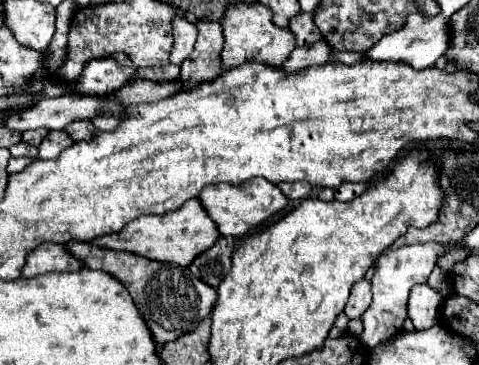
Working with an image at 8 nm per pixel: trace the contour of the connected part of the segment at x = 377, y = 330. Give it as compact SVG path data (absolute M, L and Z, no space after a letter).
M435 242L429 244L413 244L413 246L403 246L397 250L387 250L379 256L379 272L371 278L371 288L373 288L373 302L367 308L367 312L361 316L363 322L363 332L361 332L361 342L367 348L377 346L383 340L389 340L393 334L401 330L401 324L407 318L407 300L411 294L411 288L417 284L425 284L431 270L437 264L437 256L445 252L443 246L437 246Z

